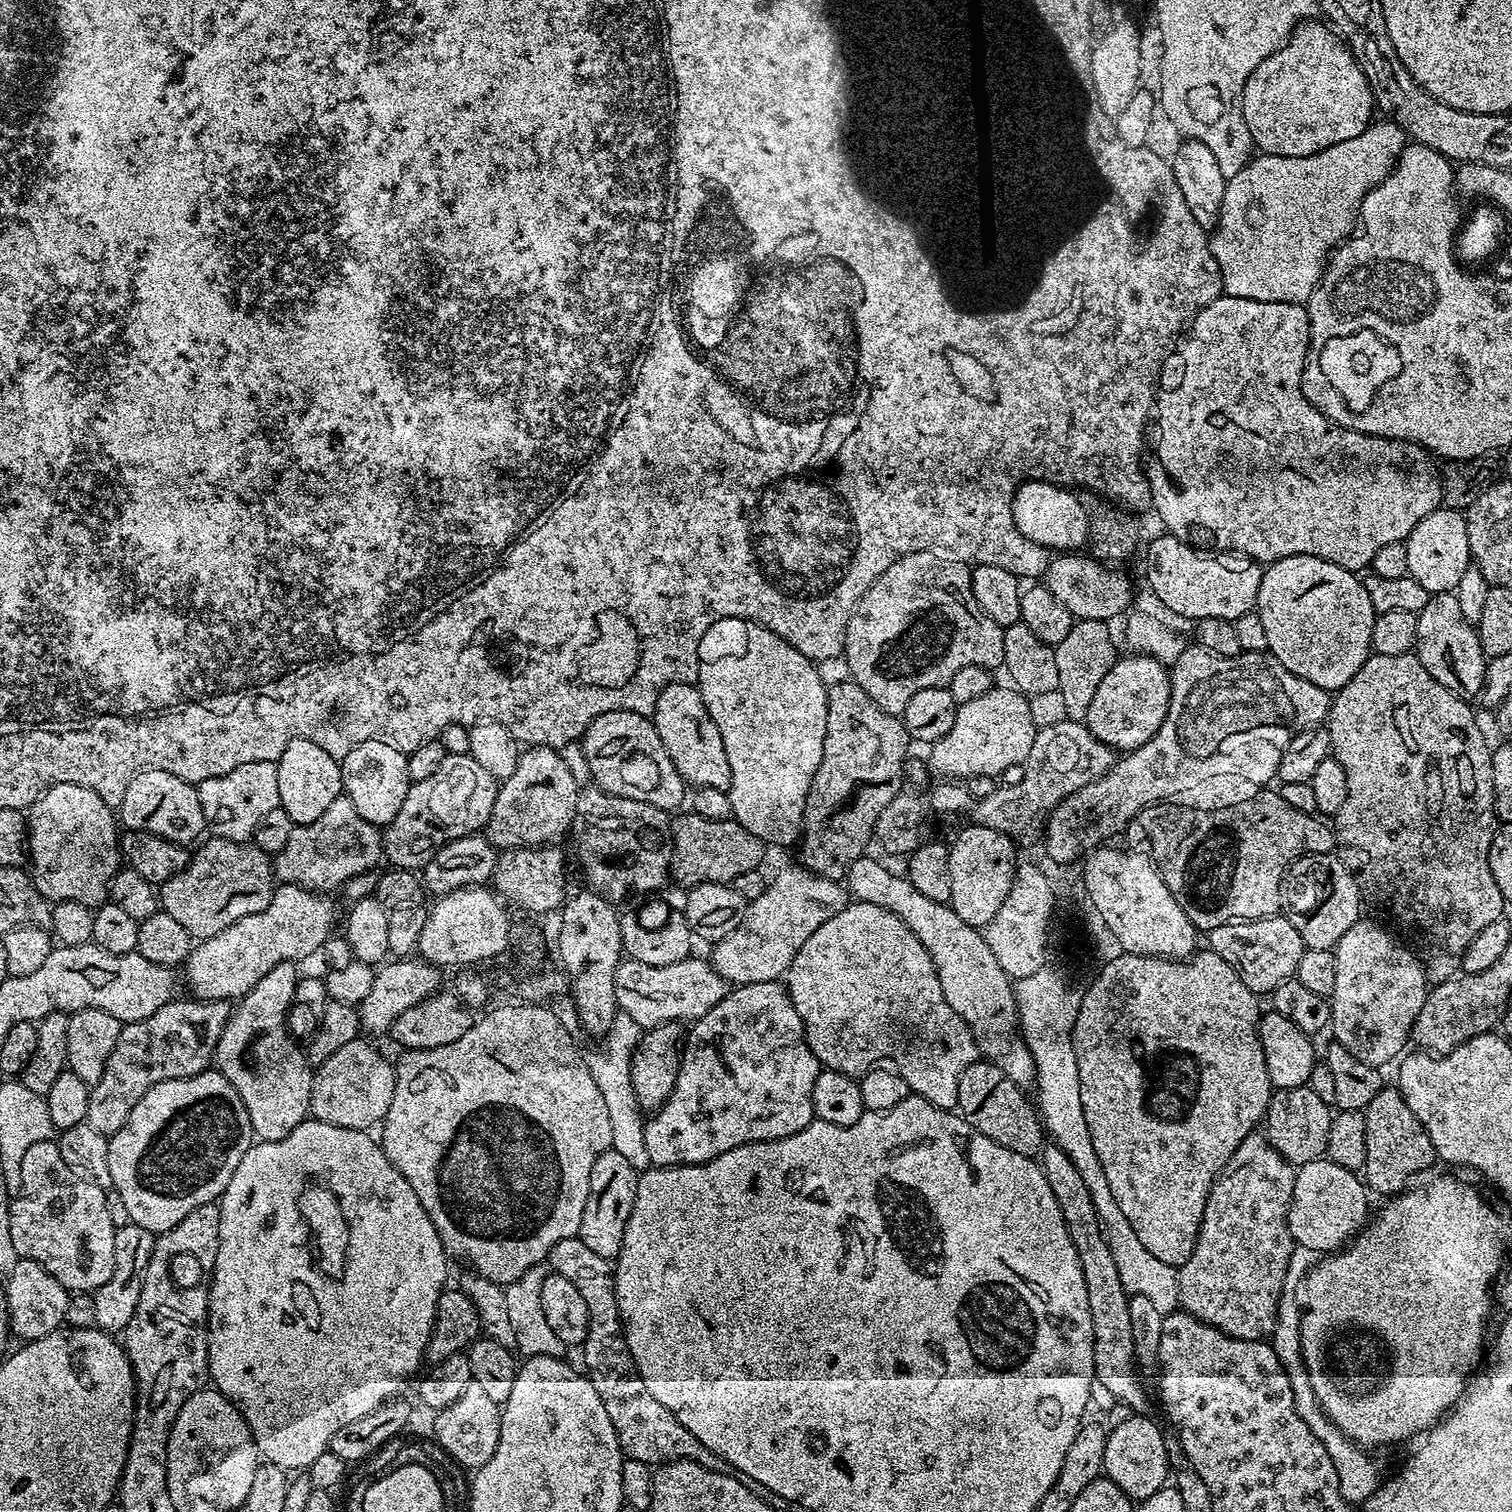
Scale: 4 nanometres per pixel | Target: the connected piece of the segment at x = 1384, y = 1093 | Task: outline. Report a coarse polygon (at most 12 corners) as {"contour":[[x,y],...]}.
{"contour":[[1396,1086],[1363,1114],[1362,1179],[1403,1193],[1437,1159],[1430,1134]]}

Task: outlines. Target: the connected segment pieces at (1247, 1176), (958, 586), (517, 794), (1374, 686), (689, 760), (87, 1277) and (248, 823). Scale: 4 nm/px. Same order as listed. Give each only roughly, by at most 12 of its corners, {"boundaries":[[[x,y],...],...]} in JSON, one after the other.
{"boundaries":[[[1253,1130],[1206,1200],[1180,1308],[1271,1337],[1296,1168]],[[910,552],[848,619],[855,684],[903,717],[962,666],[999,669],[1004,629],[972,568]],[[528,746],[500,784],[493,848],[569,835],[578,785],[554,748]],[[1412,652],[1332,696],[1338,855],[1432,986],[1505,915],[1493,749]],[[696,684],[663,688],[650,719],[696,788],[727,792],[730,762]],[[35,1142],[10,1204],[21,1260],[69,1293],[114,1272],[105,1189]],[[276,761],[197,787],[207,831],[251,841],[280,807]]]}

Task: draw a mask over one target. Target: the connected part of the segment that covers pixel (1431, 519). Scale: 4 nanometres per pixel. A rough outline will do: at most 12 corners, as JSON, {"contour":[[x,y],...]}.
{"contour":[[1438,507],[1406,541],[1408,575],[1455,593],[1470,566],[1463,511]]}

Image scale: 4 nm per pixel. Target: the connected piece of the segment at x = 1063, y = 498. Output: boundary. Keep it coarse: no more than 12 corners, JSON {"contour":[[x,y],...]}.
{"contour":[[1024,481],[1012,499],[1030,541],[1072,552],[1090,514],[1073,491]]}

